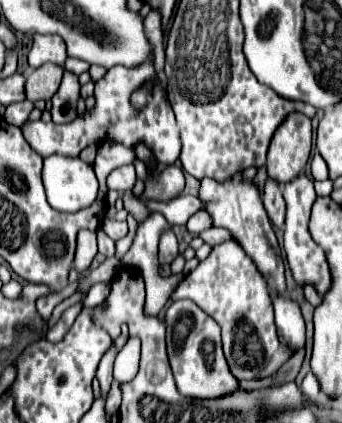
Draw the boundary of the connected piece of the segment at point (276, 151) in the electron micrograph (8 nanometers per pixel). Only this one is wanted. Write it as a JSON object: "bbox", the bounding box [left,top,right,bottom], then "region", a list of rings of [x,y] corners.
{"bbox":[268,112,312,184],"region":[[[292,112],[278,132],[274,132],[268,148],[268,174],[270,178],[286,184],[296,178],[310,156],[312,148],[312,126],[310,118],[300,112]]]}

